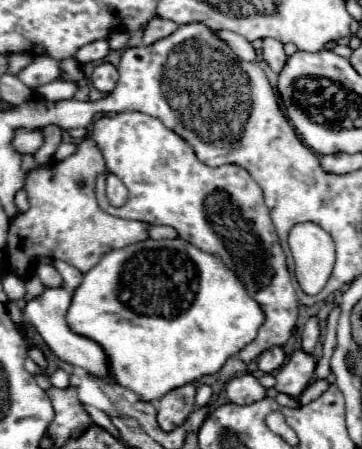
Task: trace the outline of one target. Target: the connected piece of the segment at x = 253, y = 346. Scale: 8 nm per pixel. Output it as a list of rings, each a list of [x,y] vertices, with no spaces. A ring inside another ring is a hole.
[[[142,112],[102,116],[94,122],[90,138],[104,154],[108,170],[116,174],[130,192],[128,202],[114,208],[106,198],[106,176],[98,176],[96,198],[102,210],[128,220],[176,228],[180,238],[188,244],[202,252],[216,254],[260,304],[264,324],[260,326],[258,336],[238,352],[238,358],[244,364],[250,364],[264,350],[286,344],[296,326],[298,298],[292,288],[276,228],[272,226],[268,208],[264,206],[260,186],[252,182],[252,176],[246,170],[240,170],[240,166],[210,168],[206,164],[196,164],[196,154],[188,142],[168,130],[158,118]],[[228,198],[238,208],[228,208]],[[244,218],[250,222],[244,222]]]

